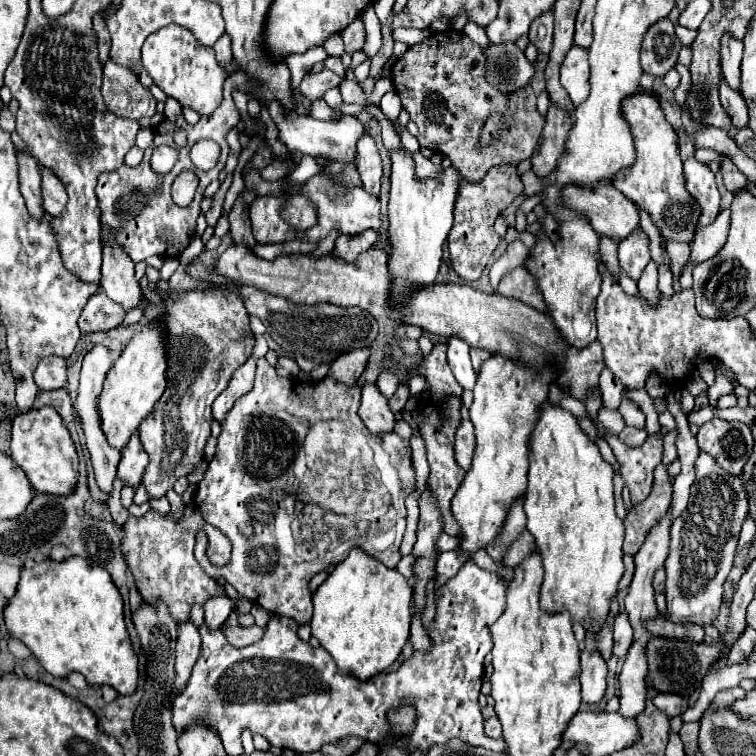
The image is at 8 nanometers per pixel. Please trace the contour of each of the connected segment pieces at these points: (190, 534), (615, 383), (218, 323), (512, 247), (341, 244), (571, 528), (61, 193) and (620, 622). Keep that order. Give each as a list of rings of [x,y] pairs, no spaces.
[[[187,505],[179,521],[173,519],[171,513],[161,515],[149,509],[143,517],[129,517],[129,521],[123,525],[125,535],[121,539],[121,553],[135,577],[143,601],[163,601],[179,625],[189,621],[193,605],[205,605],[205,601],[211,597],[225,595],[225,589],[215,579],[207,577],[193,559],[195,533],[203,529],[203,525],[205,521],[195,505]]]
[[[605,369],[605,371],[601,373],[599,387],[601,387],[601,397],[603,397],[603,407],[607,407],[607,409],[617,409],[619,403],[621,403],[623,385],[619,383],[619,379],[613,375],[611,369]]]
[[[235,287],[231,291],[213,289],[213,291],[189,291],[181,295],[177,301],[165,299],[163,305],[165,315],[165,343],[167,343],[167,389],[157,401],[157,407],[153,407],[151,415],[143,419],[139,425],[139,437],[141,443],[149,455],[149,465],[143,475],[143,485],[147,487],[151,497],[163,497],[165,491],[173,487],[173,483],[189,475],[195,465],[205,455],[207,439],[211,437],[211,407],[213,401],[229,387],[229,381],[233,373],[249,359],[255,337],[251,337],[249,329],[249,315],[245,313],[245,305],[241,303]]]
[[[523,241],[509,243],[507,251],[505,251],[505,253],[491,265],[491,269],[489,269],[489,280],[494,292],[497,293],[497,287],[501,281],[501,277],[503,277],[509,269],[525,263],[527,257],[529,257],[529,249],[523,245]]]
[[[367,229],[361,235],[341,235],[341,237],[337,237],[331,255],[335,255],[335,259],[353,261],[353,259],[357,259],[359,253],[367,251],[375,241],[377,241],[375,229]]]
[[[549,401],[541,405],[535,429],[529,437],[529,485],[523,509],[527,513],[527,531],[535,537],[543,557],[545,579],[541,587],[541,607],[549,613],[569,611],[585,629],[599,631],[607,613],[609,601],[617,593],[617,583],[623,575],[623,521],[615,513],[613,499],[613,467],[601,457],[599,447],[579,427],[579,419]]]
[[[41,169],[43,177],[43,207],[49,215],[59,217],[67,205],[67,191],[55,173]]]
[[[621,611],[617,615],[617,621],[615,621],[615,635],[613,635],[613,641],[615,641],[615,647],[613,647],[613,655],[617,655],[619,659],[623,659],[633,643],[633,629],[631,629],[631,623],[625,615],[625,611]]]

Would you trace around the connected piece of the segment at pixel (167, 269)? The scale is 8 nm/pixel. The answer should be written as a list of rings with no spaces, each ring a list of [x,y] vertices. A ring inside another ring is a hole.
[[[166,257],[165,264],[160,269],[161,279],[164,281],[168,281],[171,275],[175,272],[177,267],[179,266],[179,258],[178,257]]]

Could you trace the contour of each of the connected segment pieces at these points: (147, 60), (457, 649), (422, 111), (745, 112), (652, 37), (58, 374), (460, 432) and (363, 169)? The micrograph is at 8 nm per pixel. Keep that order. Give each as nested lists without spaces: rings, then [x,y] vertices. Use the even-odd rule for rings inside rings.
[[[177,25],[163,27],[161,31],[149,35],[141,53],[143,53],[143,67],[151,75],[153,83],[167,97],[177,99],[183,107],[195,109],[201,115],[209,115],[221,105],[223,83],[229,75],[217,63],[215,51],[199,43],[189,29],[177,27]]]
[[[469,559],[469,563],[465,563],[465,565],[459,569],[459,573],[457,573],[453,579],[449,579],[447,585],[443,585],[443,589],[437,593],[437,601],[435,601],[435,603],[437,603],[437,619],[435,619],[435,623],[433,623],[433,629],[431,629],[431,631],[427,629],[429,637],[433,639],[433,649],[431,649],[429,653],[425,653],[425,651],[415,651],[411,659],[403,661],[403,665],[399,667],[399,671],[395,671],[395,673],[381,673],[381,675],[371,677],[369,681],[359,681],[359,679],[353,677],[353,675],[341,675],[341,673],[337,671],[337,665],[335,665],[333,657],[331,657],[323,647],[311,647],[309,643],[305,643],[305,641],[301,641],[301,639],[297,637],[297,623],[295,623],[293,619],[289,619],[289,617],[277,617],[277,615],[273,615],[271,621],[269,621],[267,627],[265,627],[263,639],[261,639],[259,643],[255,643],[255,645],[241,647],[241,649],[231,647],[231,645],[223,639],[223,633],[221,633],[219,629],[217,629],[217,631],[211,631],[211,629],[207,629],[207,627],[203,625],[201,631],[199,631],[199,633],[201,633],[201,639],[203,639],[201,655],[199,655],[195,667],[193,667],[189,685],[187,685],[187,687],[183,689],[183,693],[173,701],[173,725],[175,725],[177,733],[183,733],[183,731],[185,731],[187,727],[191,727],[191,725],[203,725],[203,727],[215,731],[215,733],[219,735],[219,739],[221,739],[221,743],[223,743],[227,755],[241,755],[241,753],[243,753],[243,745],[241,745],[241,731],[243,731],[243,729],[251,729],[253,733],[263,735],[273,747],[291,749],[291,751],[299,753],[299,755],[303,755],[303,753],[319,751],[323,745],[335,743],[335,741],[339,741],[339,739],[343,739],[343,737],[349,737],[349,735],[361,737],[361,739],[365,739],[365,741],[381,743],[381,741],[385,739],[385,735],[387,735],[387,719],[385,719],[385,713],[387,713],[389,709],[397,707],[397,705],[403,703],[403,701],[413,701],[415,707],[417,707],[417,725],[415,725],[413,733],[409,735],[409,741],[405,743],[405,747],[409,749],[409,753],[413,753],[417,747],[421,747],[423,753],[425,753],[431,745],[447,743],[447,741],[453,739],[453,737],[465,739],[467,743],[477,745],[477,747],[485,747],[485,749],[495,752],[503,752],[506,750],[506,743],[502,737],[498,739],[485,737],[485,731],[483,731],[485,719],[483,719],[483,715],[481,715],[477,697],[479,697],[481,681],[483,681],[483,661],[485,661],[485,655],[491,651],[491,645],[493,645],[493,643],[491,643],[491,635],[489,635],[489,627],[501,617],[501,613],[503,613],[503,609],[505,609],[505,583],[501,583],[499,577],[497,577],[495,573],[489,573],[489,571],[485,571],[485,569],[479,569],[479,567]]]
[[[445,31],[427,37],[423,43],[409,47],[407,53],[395,61],[391,77],[403,109],[419,129],[417,141],[421,147],[429,147],[449,157],[459,171],[465,171],[467,181],[481,181],[493,165],[521,163],[533,155],[545,125],[545,117],[537,111],[533,87],[525,85],[513,93],[493,87],[485,77],[483,51],[467,35]],[[491,113],[505,113],[509,127],[497,143],[489,145],[489,149],[479,149],[479,133]]]
[[[721,79],[719,93],[721,93],[721,103],[723,103],[725,111],[727,111],[729,117],[731,117],[731,123],[733,123],[737,129],[749,127],[749,109],[747,109],[745,99],[741,99],[741,93],[735,91],[735,89],[731,89],[725,79]]]
[[[659,19],[653,23],[641,47],[641,65],[645,73],[665,75],[671,67],[675,67],[681,51],[681,41],[675,35],[675,25],[669,19]]]
[[[49,357],[41,359],[35,371],[35,383],[41,391],[53,391],[67,385],[67,359]]]
[[[463,419],[455,433],[454,452],[455,459],[465,471],[471,467],[471,455],[475,451],[475,439],[473,439],[473,423],[469,419]]]
[[[365,131],[359,141],[357,141],[357,167],[361,173],[361,181],[363,187],[373,193],[379,195],[379,185],[381,185],[381,155],[377,151],[377,145],[373,141],[373,137],[369,135],[369,131]]]

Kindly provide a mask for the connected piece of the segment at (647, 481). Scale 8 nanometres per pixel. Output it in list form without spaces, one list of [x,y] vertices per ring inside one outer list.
[[[649,435],[643,445],[629,447],[619,441],[619,437],[609,437],[615,457],[621,465],[621,477],[631,489],[631,501],[639,503],[647,499],[653,485],[653,471],[663,457],[663,435]]]

